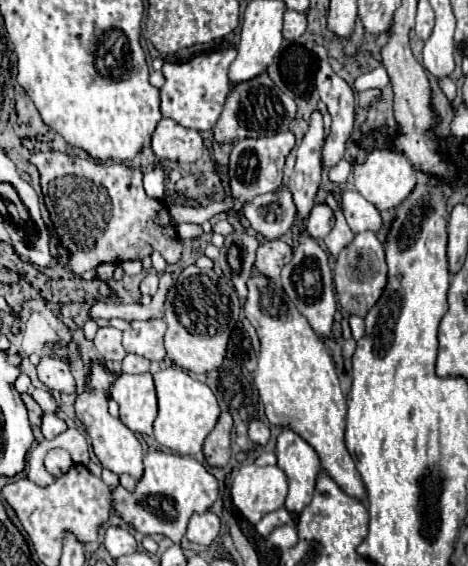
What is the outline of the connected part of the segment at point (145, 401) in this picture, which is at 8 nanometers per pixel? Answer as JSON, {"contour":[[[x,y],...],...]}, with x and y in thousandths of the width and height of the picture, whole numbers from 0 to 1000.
{"contour":[[[254,661],[237,682],[237,703],[254,714],[259,746],[288,767],[327,770],[335,700],[323,661]]]}

